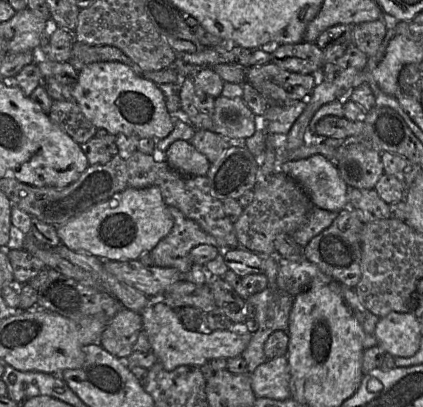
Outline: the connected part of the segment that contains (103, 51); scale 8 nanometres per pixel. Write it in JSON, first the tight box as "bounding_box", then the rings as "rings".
{"bounding_box":[68,41,145,76],"rings":[[[74,41],[68,63],[79,72],[86,65],[94,62],[121,62],[129,66],[136,75],[141,76],[145,72],[116,47],[107,45],[91,46]]]}

